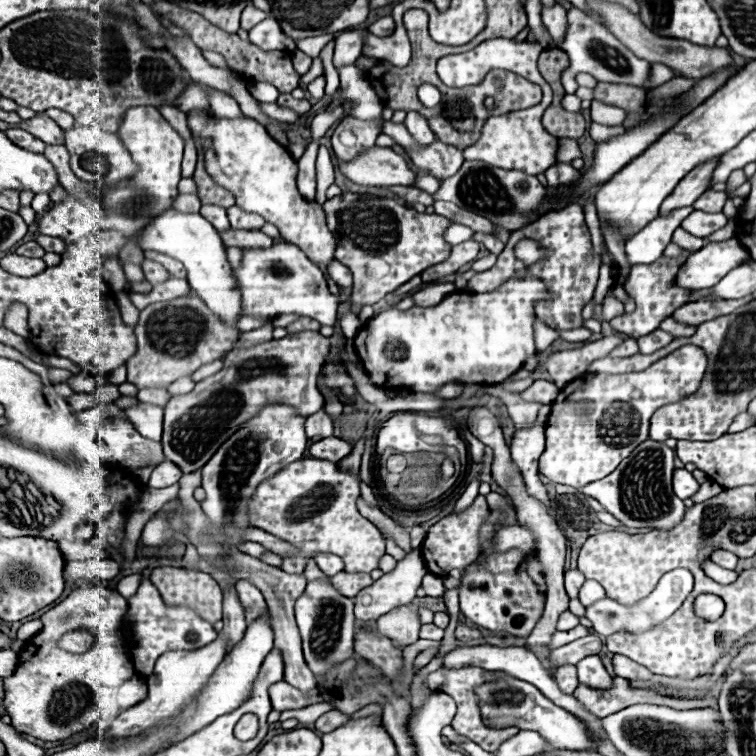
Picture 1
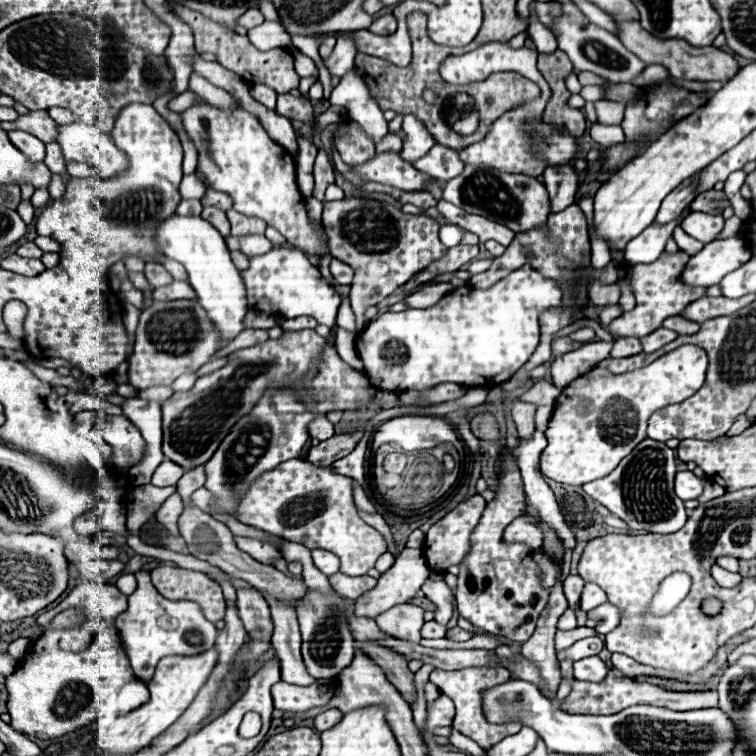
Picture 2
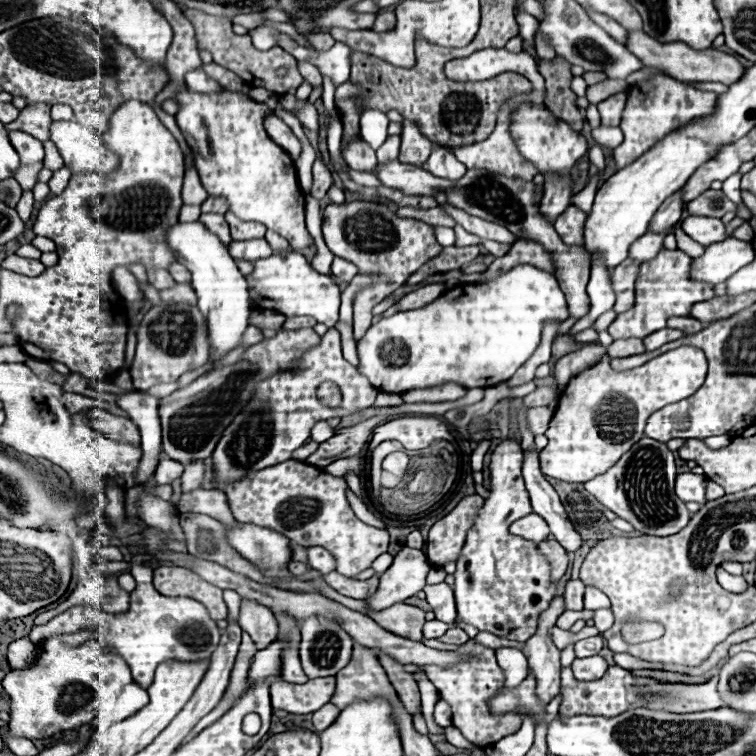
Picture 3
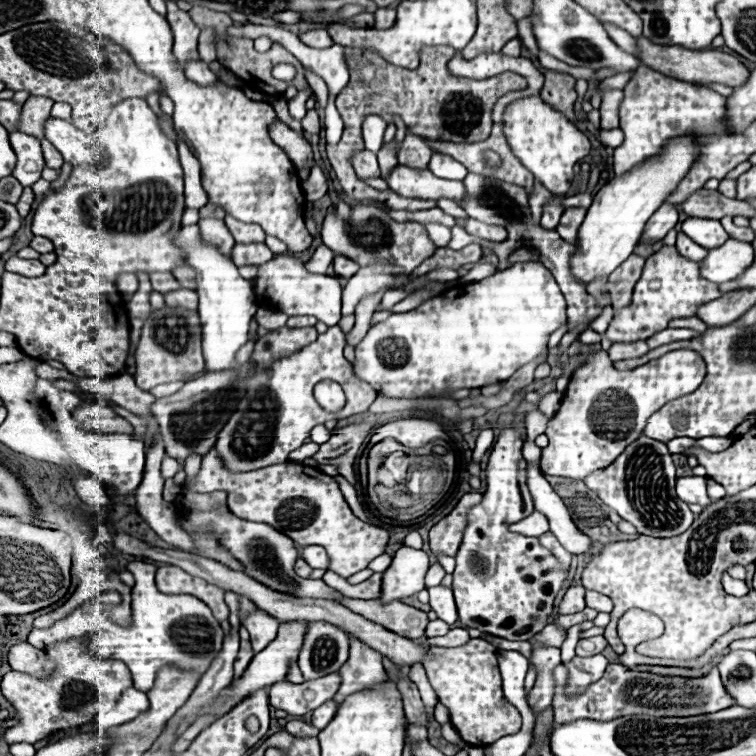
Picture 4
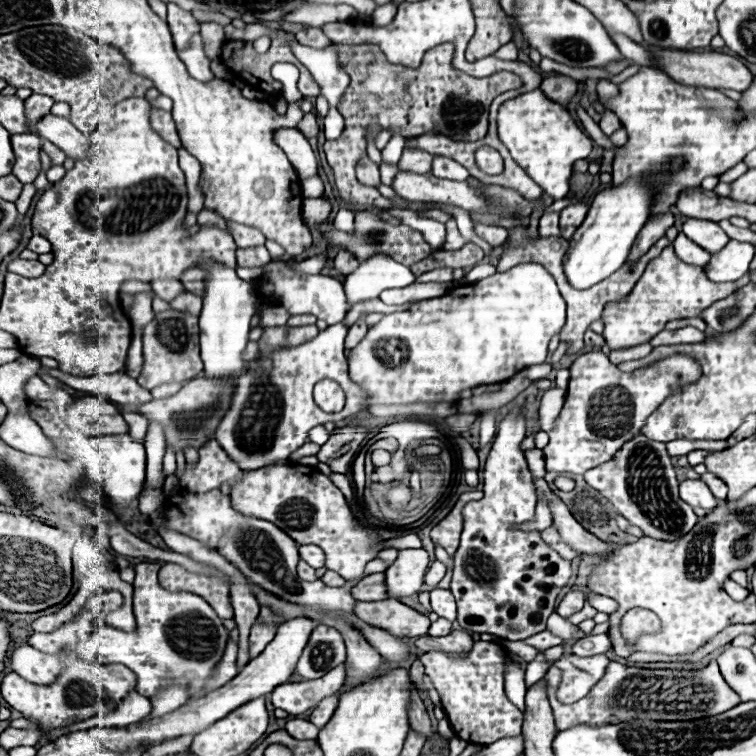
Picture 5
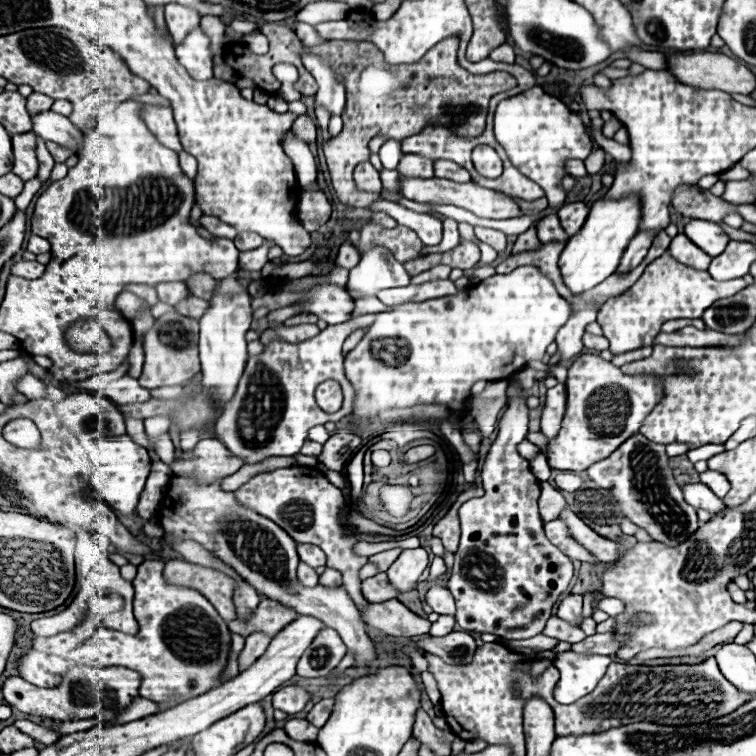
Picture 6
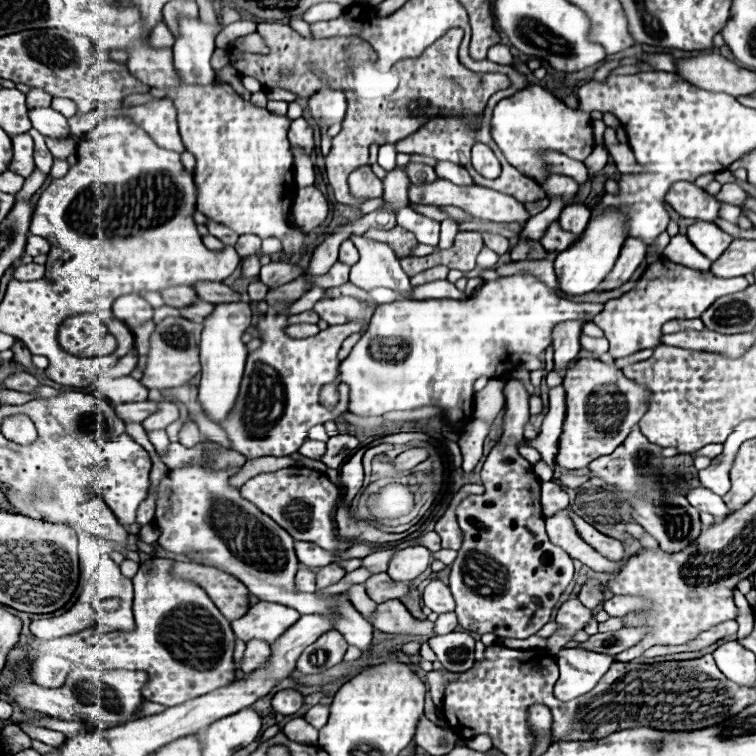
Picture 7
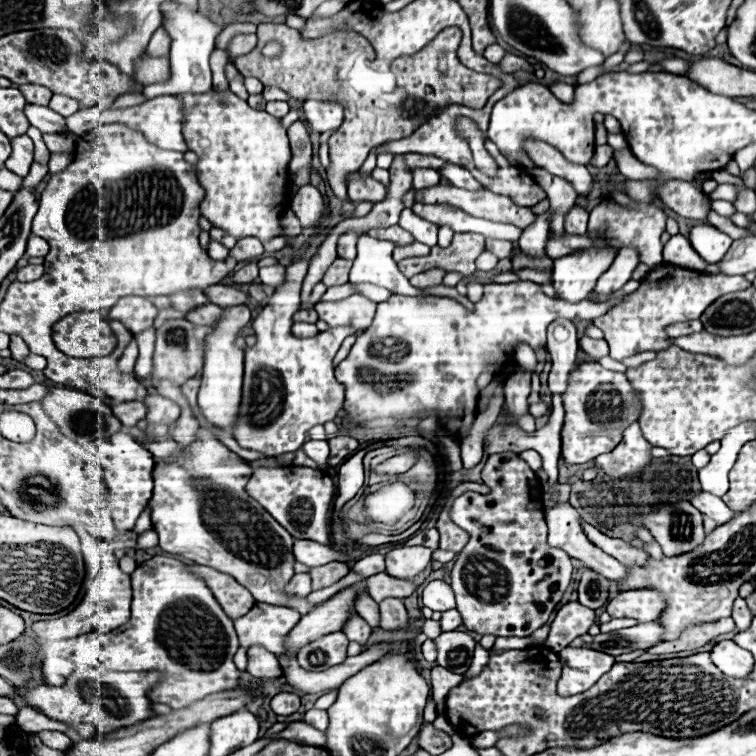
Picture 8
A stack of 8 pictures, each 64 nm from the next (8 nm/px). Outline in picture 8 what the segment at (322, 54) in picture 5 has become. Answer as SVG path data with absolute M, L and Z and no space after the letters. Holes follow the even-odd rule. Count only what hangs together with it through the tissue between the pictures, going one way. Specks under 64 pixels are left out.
M306 100L302 112L310 130L318 134L336 130L342 124L344 116L344 110L340 108L338 102L322 102L322 100Z

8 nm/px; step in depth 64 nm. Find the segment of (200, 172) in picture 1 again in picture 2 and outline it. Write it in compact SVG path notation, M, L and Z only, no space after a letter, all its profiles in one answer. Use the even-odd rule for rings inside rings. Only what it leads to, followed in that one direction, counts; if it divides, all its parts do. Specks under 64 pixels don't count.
M206 188L206 196L202 198L202 206L204 206L204 208L214 206L214 208L226 212L226 210L232 208L232 200L230 200L230 196L226 196L226 194L222 194L222 192L214 192L212 188Z

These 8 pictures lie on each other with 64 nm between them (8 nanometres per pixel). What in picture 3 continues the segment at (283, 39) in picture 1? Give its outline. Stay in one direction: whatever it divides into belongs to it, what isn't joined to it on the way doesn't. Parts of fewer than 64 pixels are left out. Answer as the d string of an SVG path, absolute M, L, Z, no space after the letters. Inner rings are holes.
M260 26L258 30L254 30L250 36L252 36L252 42L258 50L270 50L272 46L276 46L276 38L274 38L274 28L266 28L266 26Z

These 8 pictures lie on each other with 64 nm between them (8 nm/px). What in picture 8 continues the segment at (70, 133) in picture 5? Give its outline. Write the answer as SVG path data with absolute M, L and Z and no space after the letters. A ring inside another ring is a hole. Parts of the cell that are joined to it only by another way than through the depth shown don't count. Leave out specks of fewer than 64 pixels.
M26 104L24 114L32 126L36 126L42 134L58 134L66 128L64 116L58 112L52 112L48 106L36 106L36 104Z

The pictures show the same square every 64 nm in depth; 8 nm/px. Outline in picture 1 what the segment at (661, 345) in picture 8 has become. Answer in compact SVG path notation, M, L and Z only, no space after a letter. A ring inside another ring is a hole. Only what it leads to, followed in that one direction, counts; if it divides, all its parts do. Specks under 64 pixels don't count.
M662 256L660 260L656 260L656 264L636 264L632 266L632 272L624 284L624 290L634 298L636 302L636 310L630 314L622 314L610 320L610 326L620 332L626 334L630 338L640 338L646 336L654 330L658 330L660 322L664 318L670 318L672 312L680 306L684 306L686 302L690 302L690 294L686 288L676 288L676 272L680 270L680 264L684 264L686 256L678 256L678 258L666 258Z

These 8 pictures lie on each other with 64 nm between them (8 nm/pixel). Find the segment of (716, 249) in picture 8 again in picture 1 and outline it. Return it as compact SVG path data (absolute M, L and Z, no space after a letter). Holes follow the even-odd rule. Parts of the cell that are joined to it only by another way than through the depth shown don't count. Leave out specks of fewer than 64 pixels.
M694 210L692 216L688 216L684 222L682 222L682 228L686 232L690 232L692 236L698 236L698 238L708 238L712 232L724 228L728 222L728 218L720 212L720 214L708 214L708 212L700 212L700 210Z

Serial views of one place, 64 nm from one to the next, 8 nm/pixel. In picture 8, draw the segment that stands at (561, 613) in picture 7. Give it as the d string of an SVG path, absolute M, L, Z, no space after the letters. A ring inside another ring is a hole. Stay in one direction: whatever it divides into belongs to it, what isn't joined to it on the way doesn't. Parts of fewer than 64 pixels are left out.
M578 602L564 604L558 612L554 622L550 624L550 636L544 642L552 652L560 652L566 644L574 638L588 634L588 628L596 624L596 614L590 608L584 608Z

